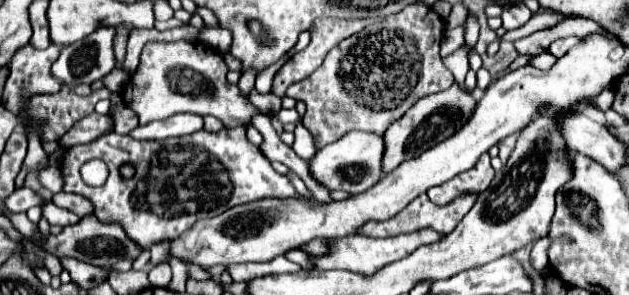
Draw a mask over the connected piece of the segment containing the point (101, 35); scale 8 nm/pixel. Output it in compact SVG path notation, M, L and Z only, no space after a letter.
M99 27L85 39L65 45L51 67L53 75L67 85L89 85L95 79L103 79L115 67L113 39L115 27Z

